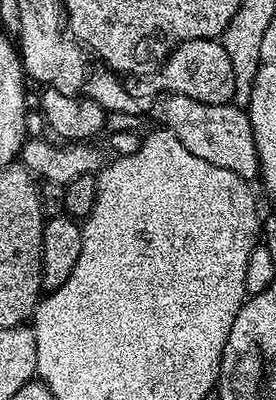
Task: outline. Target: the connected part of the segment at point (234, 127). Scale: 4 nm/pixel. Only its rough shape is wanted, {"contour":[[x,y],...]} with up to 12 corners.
{"contour":[[164,94],[186,152],[245,180],[260,161],[247,109]]}

